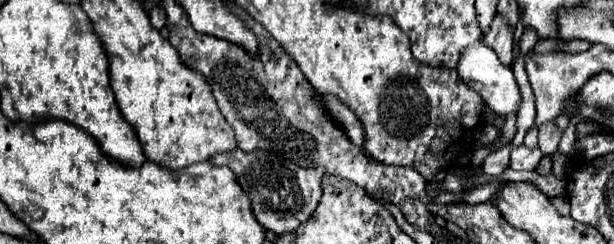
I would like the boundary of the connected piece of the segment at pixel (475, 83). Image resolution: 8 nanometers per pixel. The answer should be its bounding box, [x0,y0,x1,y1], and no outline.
[457,40,521,116]

